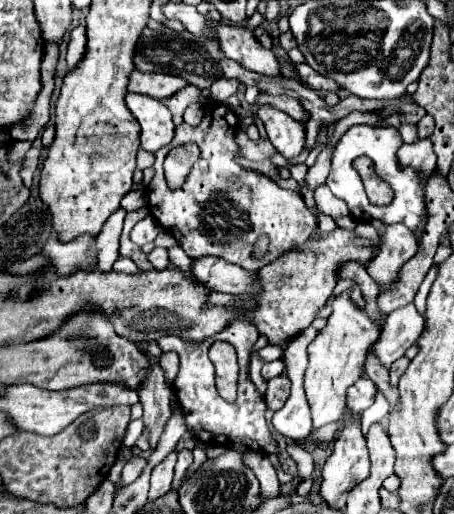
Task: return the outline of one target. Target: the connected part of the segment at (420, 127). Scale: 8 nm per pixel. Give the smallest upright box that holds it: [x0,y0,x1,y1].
[417,114,433,138]

